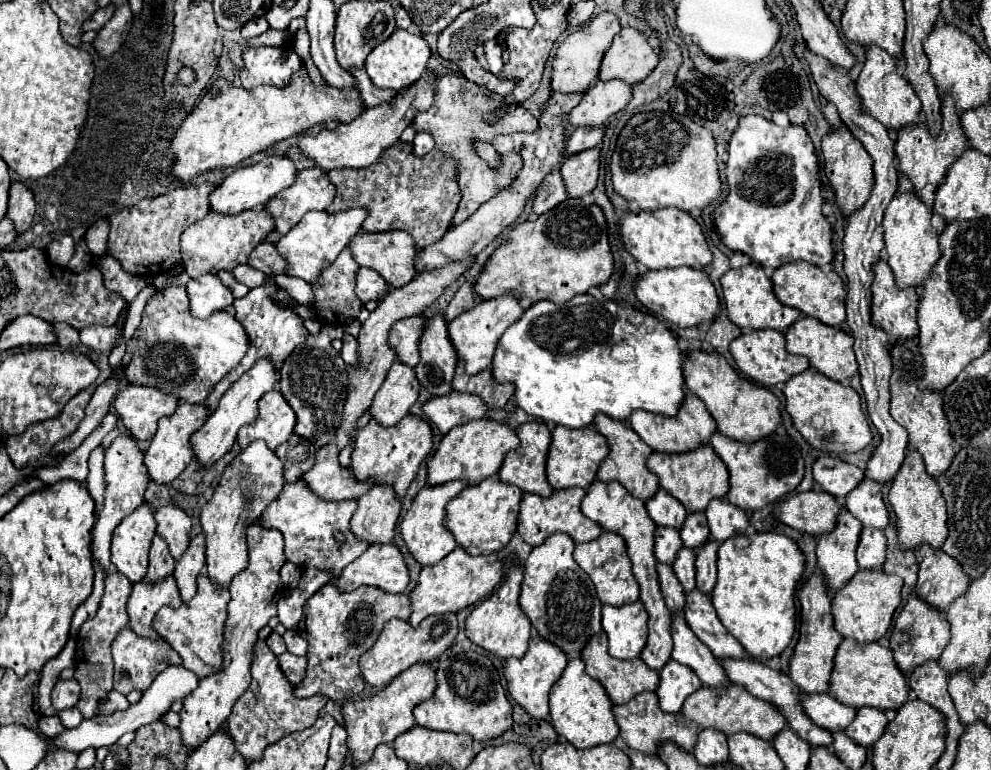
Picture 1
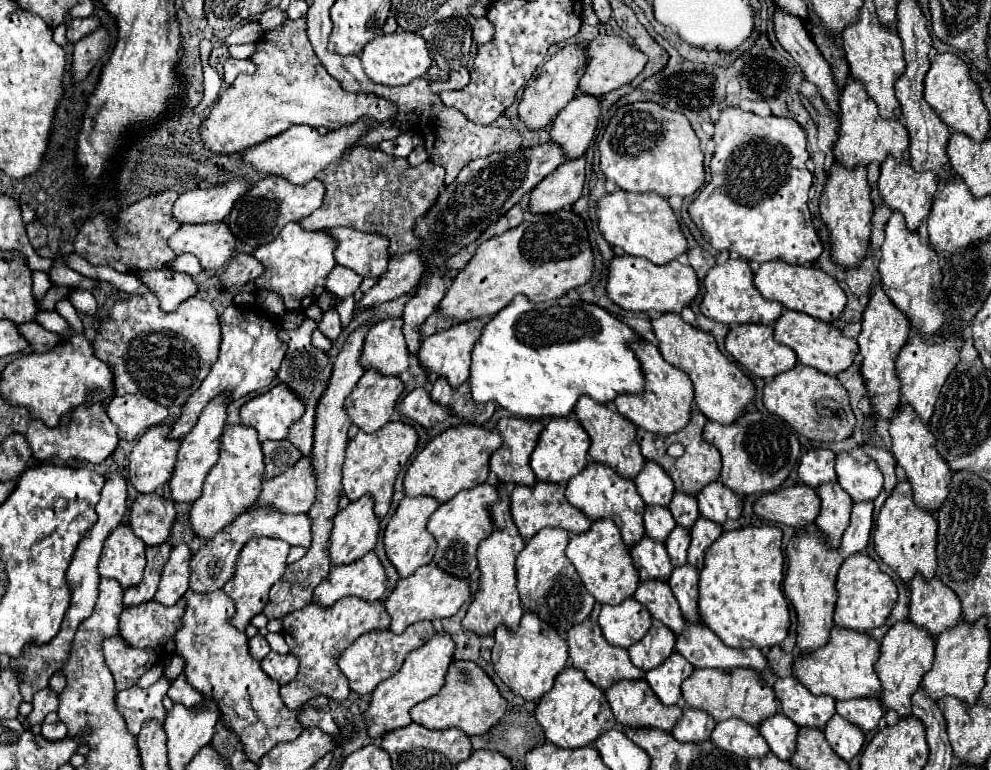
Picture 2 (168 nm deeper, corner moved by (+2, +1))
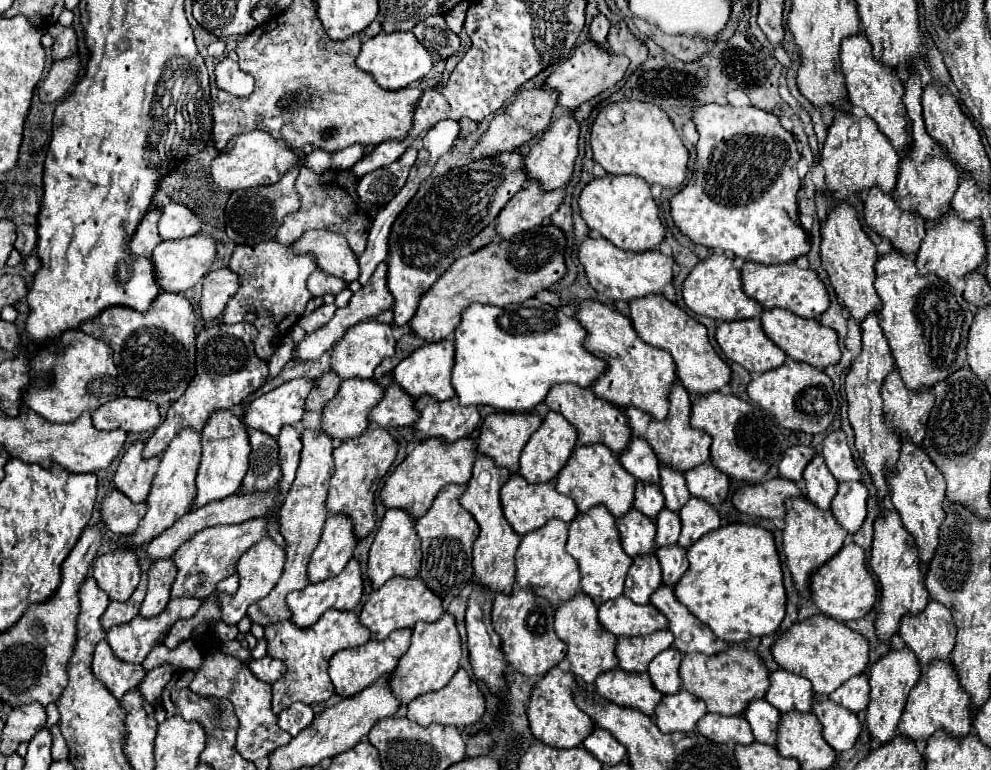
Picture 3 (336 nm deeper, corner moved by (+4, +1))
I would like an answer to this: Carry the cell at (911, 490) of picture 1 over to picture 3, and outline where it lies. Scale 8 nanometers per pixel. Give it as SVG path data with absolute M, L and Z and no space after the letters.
M887 510L881 518L875 520L873 526L873 550L871 550L871 572L879 580L879 592L881 592L881 602L875 606L877 620L875 620L875 634L881 642L891 642L891 638L899 630L899 622L905 614L921 614L925 610L929 594L925 590L923 578L925 572L921 570L921 562L917 558L917 550L913 546L911 534L907 534L905 528L901 528L899 514L895 510Z

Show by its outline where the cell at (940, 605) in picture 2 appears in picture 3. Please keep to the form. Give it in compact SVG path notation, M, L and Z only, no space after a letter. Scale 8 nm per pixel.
M931 600L917 616L901 620L899 636L905 646L917 656L921 670L927 670L933 660L949 662L955 646L955 626L949 610Z

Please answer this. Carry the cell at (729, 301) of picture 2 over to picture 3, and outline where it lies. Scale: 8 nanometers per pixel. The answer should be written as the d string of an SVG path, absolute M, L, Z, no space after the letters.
M711 254L709 258L701 260L691 274L685 278L681 286L681 296L687 308L699 316L709 316L717 322L725 320L743 320L743 318L759 318L763 308L759 302L745 296L741 288L741 274L733 268L733 260L725 254Z

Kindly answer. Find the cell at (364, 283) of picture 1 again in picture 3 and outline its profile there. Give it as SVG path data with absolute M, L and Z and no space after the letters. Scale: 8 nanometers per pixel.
M315 270L309 280L307 280L307 288L313 296L325 296L325 294L339 294L347 284L331 274L325 274L323 270Z

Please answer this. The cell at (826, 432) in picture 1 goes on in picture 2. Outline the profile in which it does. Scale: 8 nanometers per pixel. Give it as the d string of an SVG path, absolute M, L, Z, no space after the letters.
M797 364L795 368L769 380L763 388L763 404L769 412L791 424L791 428L799 434L817 442L841 442L853 434L857 424L849 406L849 394L839 380L803 364Z

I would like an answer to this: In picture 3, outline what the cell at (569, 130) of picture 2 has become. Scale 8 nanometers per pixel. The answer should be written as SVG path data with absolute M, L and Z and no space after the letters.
M565 112L559 120L551 124L551 128L543 134L541 140L535 140L535 144L523 156L523 170L527 174L527 180L539 182L543 192L565 186L567 180L571 178L573 162L577 158L577 138L579 138L579 124L571 116L571 112Z

